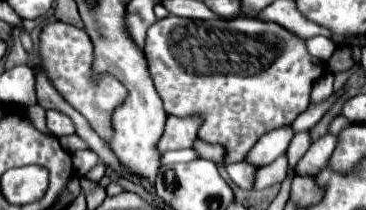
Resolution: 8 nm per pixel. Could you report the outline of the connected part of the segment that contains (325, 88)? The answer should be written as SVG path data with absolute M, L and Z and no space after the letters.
M331 73L323 75L313 86L310 101L316 103L316 98L321 98L321 102L326 100L334 92L334 77Z

